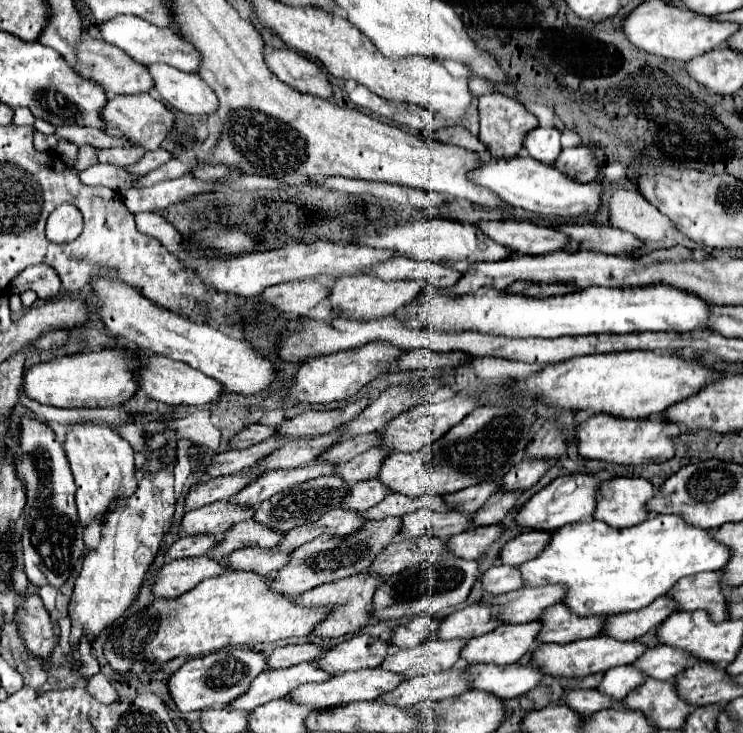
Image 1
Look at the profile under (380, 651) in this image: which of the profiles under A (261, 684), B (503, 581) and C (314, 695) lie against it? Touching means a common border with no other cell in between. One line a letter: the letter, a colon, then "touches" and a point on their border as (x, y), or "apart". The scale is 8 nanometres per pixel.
A: touches (324, 669)
B: apart
C: touches (357, 670)

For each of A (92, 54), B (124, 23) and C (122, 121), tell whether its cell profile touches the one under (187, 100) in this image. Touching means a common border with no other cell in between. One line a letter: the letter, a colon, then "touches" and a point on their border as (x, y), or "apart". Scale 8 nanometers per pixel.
A: touches (151, 78)
B: touches (172, 66)
C: touches (162, 101)

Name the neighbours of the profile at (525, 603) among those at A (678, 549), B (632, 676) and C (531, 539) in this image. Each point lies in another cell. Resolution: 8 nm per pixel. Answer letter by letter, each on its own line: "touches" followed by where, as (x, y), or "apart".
A: touches (551, 583)
B: apart
C: apart

